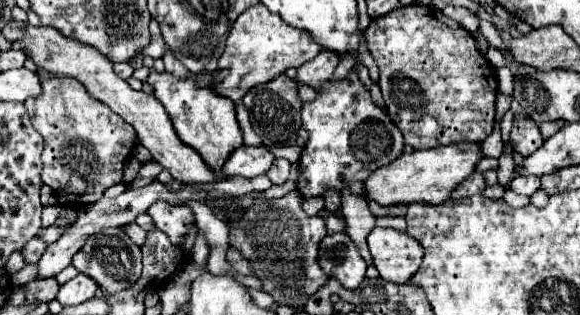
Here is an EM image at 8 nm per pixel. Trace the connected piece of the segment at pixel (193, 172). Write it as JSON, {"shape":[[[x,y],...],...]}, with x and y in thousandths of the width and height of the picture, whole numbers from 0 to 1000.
{"shape":[[[48,83],[45,121],[38,133],[45,140],[41,165],[55,178],[62,210],[72,210],[72,216],[79,216],[83,229],[90,229],[97,241],[131,248],[134,260],[145,267],[145,279],[152,286],[155,305],[186,330],[190,349],[197,349],[221,394],[228,394],[238,438],[241,438],[241,457],[248,470],[255,470],[262,502],[269,514],[276,514],[300,565],[307,565],[321,584],[352,584],[352,578],[372,571],[372,559],[352,521],[345,489],[338,476],[331,476],[328,463],[314,457],[314,444],[303,432],[303,413],[300,413],[283,337],[266,305],[228,286],[217,254],[200,241],[200,229],[193,222],[193,197],[183,178],[176,178],[169,159],[162,159],[159,146],[145,146],[131,127],[121,127],[121,121],[107,114],[100,95],[83,89],[83,83],[66,83],[66,89]]]}

